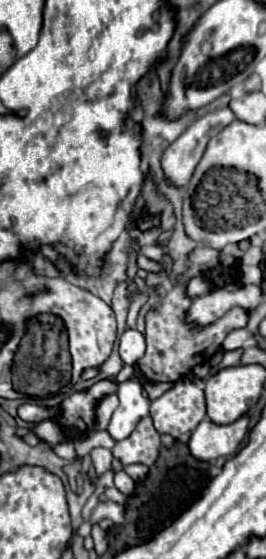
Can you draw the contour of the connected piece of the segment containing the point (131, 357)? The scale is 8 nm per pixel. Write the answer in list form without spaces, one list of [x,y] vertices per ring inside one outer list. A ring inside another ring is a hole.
[[[127,328],[119,338],[119,354],[125,364],[135,364],[145,354],[145,336],[139,330]]]

